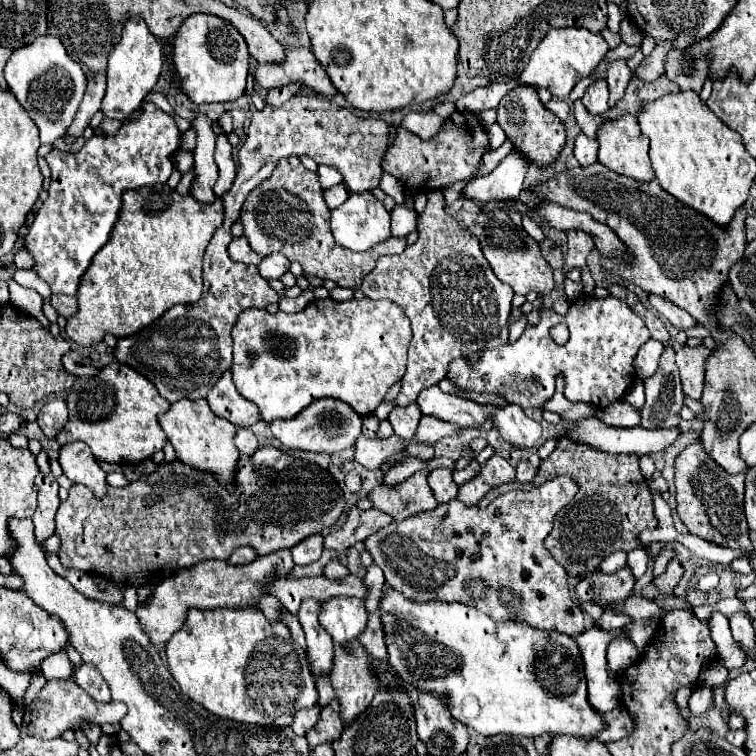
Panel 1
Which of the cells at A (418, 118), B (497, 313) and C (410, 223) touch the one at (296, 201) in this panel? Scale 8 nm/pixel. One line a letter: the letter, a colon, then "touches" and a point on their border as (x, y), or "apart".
A: apart
B: touches (379, 258)
C: touches (399, 236)

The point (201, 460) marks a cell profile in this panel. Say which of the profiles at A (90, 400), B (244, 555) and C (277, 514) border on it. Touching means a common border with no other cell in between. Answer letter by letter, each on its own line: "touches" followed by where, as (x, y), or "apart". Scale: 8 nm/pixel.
A: touches (160, 424)
B: apart
C: touches (214, 475)

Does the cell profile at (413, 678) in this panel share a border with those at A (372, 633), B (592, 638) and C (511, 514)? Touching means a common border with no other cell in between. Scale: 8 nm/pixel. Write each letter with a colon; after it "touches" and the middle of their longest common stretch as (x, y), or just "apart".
A: touches (383, 634)
B: touches (588, 699)
C: touches (478, 610)

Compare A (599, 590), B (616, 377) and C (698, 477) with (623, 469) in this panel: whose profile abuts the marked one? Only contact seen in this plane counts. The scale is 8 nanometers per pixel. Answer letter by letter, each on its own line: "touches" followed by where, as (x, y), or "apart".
A: touches (589, 573)
B: apart
C: apart

